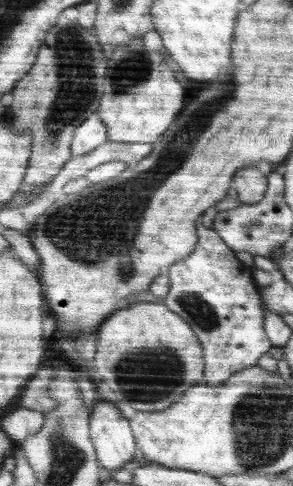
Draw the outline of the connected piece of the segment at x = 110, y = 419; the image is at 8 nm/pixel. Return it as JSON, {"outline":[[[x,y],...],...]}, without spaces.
{"outline":[[[96,398],[93,404],[93,415],[91,421],[93,445],[97,449],[97,457],[101,461],[101,467],[107,470],[130,467],[131,459],[137,454],[135,435],[132,433],[132,423],[129,417],[121,411],[121,405],[105,403],[104,399]]]}

